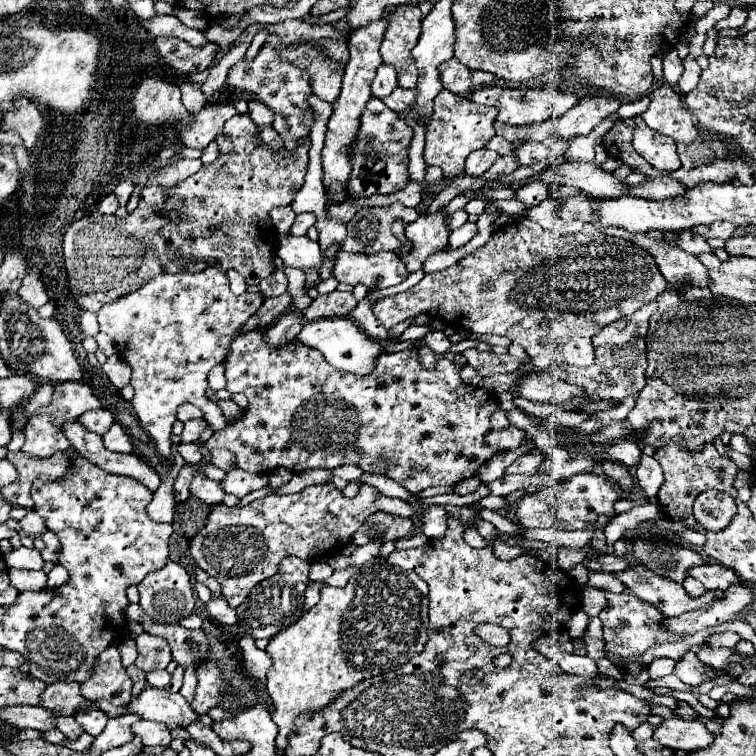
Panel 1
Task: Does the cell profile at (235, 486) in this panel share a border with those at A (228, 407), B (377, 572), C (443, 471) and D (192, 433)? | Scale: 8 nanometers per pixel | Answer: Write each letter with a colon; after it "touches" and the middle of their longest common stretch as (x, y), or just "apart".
A: apart
B: apart
C: touches (251, 472)
D: apart

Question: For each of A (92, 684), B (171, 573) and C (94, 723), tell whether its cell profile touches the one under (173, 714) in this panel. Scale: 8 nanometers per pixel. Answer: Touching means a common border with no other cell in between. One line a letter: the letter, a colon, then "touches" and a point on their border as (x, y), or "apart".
A: touches (112, 702)
B: apart
C: touches (100, 709)

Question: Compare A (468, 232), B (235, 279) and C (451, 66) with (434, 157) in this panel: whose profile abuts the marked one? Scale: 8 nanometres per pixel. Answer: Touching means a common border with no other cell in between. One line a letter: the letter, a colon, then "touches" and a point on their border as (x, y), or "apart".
A: apart
B: apart
C: touches (455, 93)

